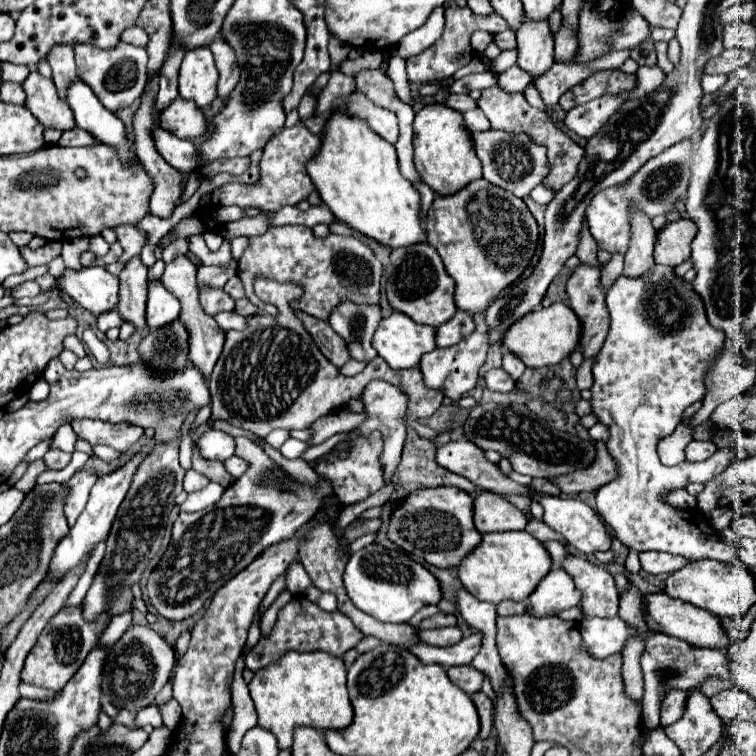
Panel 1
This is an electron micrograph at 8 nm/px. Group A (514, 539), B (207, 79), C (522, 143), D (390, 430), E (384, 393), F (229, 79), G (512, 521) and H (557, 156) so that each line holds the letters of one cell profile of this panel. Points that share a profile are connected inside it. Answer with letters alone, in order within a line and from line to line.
A
B
C
D E
F
G
H

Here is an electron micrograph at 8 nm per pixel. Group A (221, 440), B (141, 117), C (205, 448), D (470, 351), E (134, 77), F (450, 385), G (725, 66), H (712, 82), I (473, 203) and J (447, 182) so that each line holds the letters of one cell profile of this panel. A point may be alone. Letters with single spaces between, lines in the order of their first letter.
A C
B
D F
E
G
H
I
J

